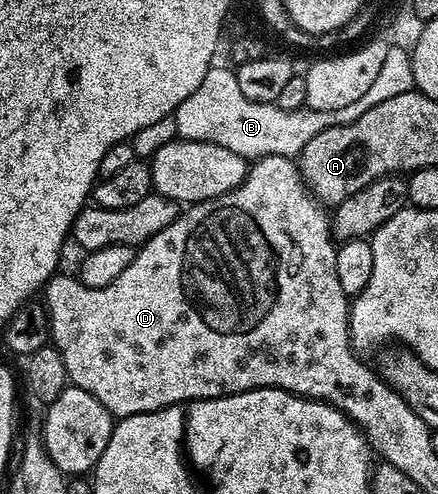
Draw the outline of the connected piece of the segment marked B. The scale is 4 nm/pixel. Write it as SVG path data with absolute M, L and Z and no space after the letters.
M390 45L389 51L387 52L386 60L383 61L383 68L379 71L379 76L376 77L371 83L371 88L364 92L363 96L359 97L353 104L348 104L345 108L337 108L334 111L317 111L308 108L302 108L300 110L283 110L280 106L271 102L256 102L255 100L247 100L247 96L243 96L243 92L239 89L239 80L237 79L236 73L232 69L228 70L225 66L220 64L214 64L210 66L207 76L203 76L203 81L199 83L199 88L195 88L195 92L191 92L191 96L187 96L187 100L183 100L183 104L179 104L179 108L171 116L171 122L177 125L178 139L187 142L210 142L215 144L219 148L227 148L227 152L235 152L239 157L246 160L256 160L263 156L283 156L284 158L296 159L302 152L303 148L307 148L307 144L311 140L315 140L315 136L319 136L319 132L323 132L327 128L335 128L336 126L342 126L343 124L355 124L355 120L359 120L359 116L363 116L363 112L369 111L370 108L375 108L375 104L383 104L383 100L391 100L391 96L403 96L403 92L414 89L413 84L413 56L410 51L404 50L403 48L395 47Z

